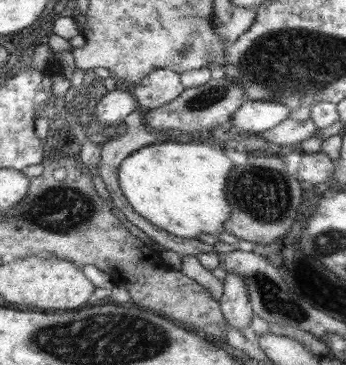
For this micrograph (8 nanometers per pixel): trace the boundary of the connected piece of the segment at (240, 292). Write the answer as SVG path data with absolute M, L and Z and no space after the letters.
M228 273L224 283L225 290L219 298L228 325L237 330L249 327L254 311L244 278L241 275Z

